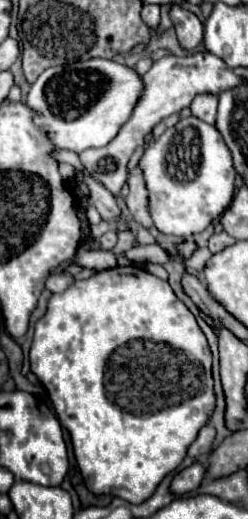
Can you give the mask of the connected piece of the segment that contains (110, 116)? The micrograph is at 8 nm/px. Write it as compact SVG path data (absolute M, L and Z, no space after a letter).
M87 59L63 67L45 69L31 85L27 105L37 113L37 125L49 125L49 137L57 149L71 149L81 153L89 147L107 145L131 117L133 105L137 105L145 83L141 75L123 63L113 59Z

